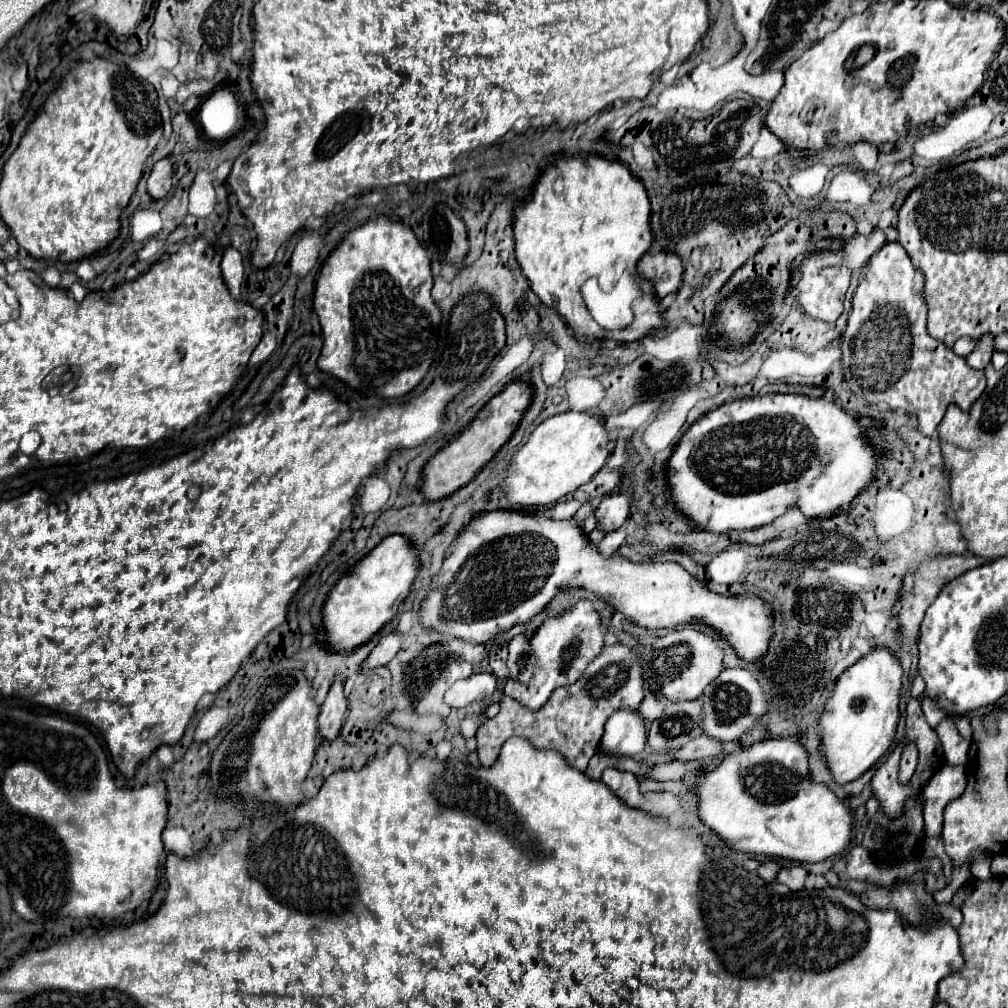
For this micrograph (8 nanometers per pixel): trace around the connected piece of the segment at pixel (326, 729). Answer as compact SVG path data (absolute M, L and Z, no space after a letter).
M336 679L326 701L320 707L318 717L318 731L322 741L334 741L346 721L346 695L344 695L344 681Z

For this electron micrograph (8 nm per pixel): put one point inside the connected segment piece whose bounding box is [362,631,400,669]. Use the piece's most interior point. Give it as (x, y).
(388, 646)

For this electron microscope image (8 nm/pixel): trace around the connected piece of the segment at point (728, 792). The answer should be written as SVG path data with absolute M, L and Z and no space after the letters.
M788 737L788 739L764 739L764 741L758 741L754 743L752 747L740 747L732 753L726 753L718 765L712 769L712 771L702 771L696 781L692 783L692 793L696 793L698 797L698 819L708 827L712 829L730 849L734 851L742 851L742 853L750 853L750 855L770 855L770 857L782 857L782 859L790 859L790 861L804 861L804 863L818 863L818 861L824 861L832 855L838 855L842 853L848 843L850 843L850 831L852 831L852 817L850 817L850 811L848 807L822 783L814 783L810 779L810 773L808 773L808 751L798 743L798 739L794 737Z

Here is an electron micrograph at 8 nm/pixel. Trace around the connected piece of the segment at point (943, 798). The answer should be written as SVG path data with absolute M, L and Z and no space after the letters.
M944 765L924 787L924 823L926 835L940 835L944 807L958 799L966 789L964 765Z

